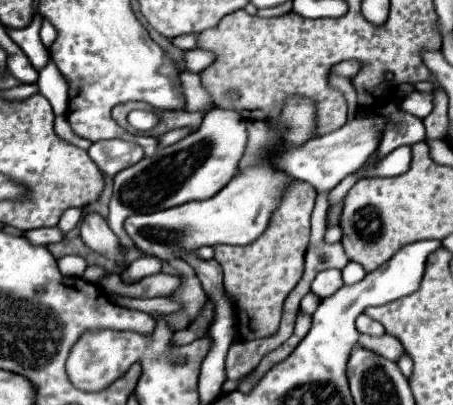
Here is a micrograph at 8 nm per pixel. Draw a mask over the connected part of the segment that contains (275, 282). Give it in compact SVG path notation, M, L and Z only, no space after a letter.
M291 180L283 190L279 208L275 208L265 232L253 244L247 244L253 246L253 256L245 256L247 246L213 246L215 260L221 264L225 274L225 290L235 300L241 340L265 338L277 332L283 300L295 288L304 271L313 204L315 190L311 190L309 184L303 184L303 180Z

